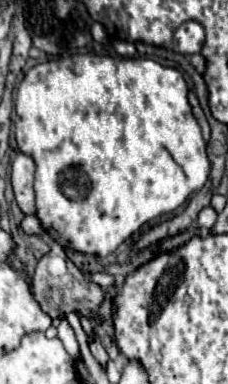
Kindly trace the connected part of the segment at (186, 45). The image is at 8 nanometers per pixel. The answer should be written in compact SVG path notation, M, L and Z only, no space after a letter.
M185 21L173 37L173 49L181 55L199 53L205 41L205 29L199 21Z

